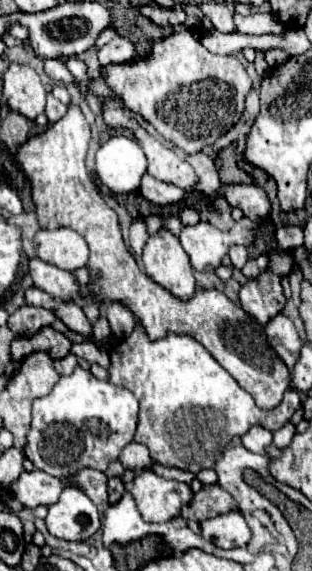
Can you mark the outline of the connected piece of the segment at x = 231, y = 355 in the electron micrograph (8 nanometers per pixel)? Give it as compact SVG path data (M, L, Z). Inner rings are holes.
M74 103L68 105L68 113L60 121L48 127L40 137L32 137L20 147L16 157L32 183L32 197L36 201L40 227L70 227L88 241L88 269L92 275L90 287L102 301L120 301L130 307L150 339L162 339L166 331L194 337L236 379L236 383L252 395L260 409L278 407L284 393L296 387L290 369L270 347L264 327L220 291L204 289L196 291L190 301L180 301L138 269L134 257L122 241L116 213L102 201L94 181L88 177L88 147L90 125L86 123L80 107Z

